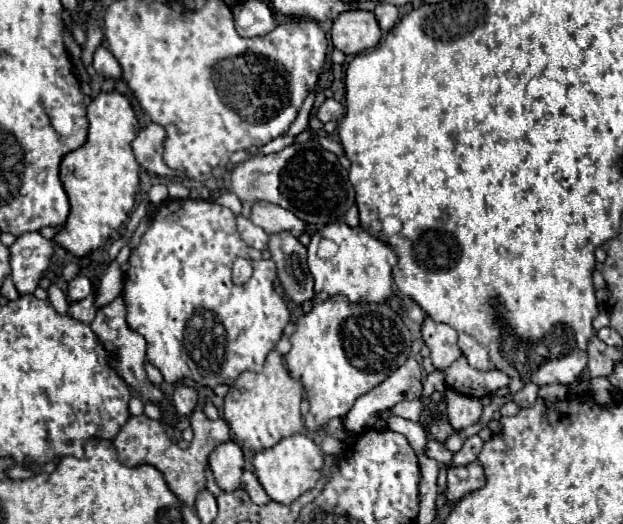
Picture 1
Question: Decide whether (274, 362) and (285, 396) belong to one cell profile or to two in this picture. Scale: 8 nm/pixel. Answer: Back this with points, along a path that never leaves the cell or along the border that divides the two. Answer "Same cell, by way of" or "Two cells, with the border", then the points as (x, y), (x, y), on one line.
Same cell, by way of (282, 379)

